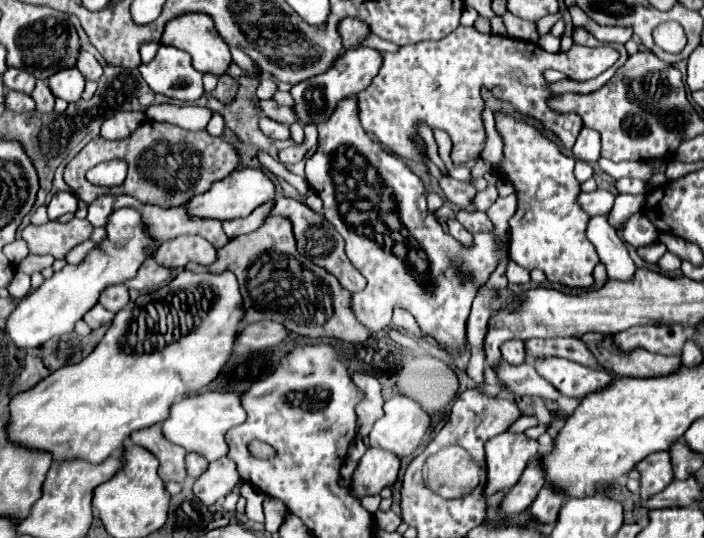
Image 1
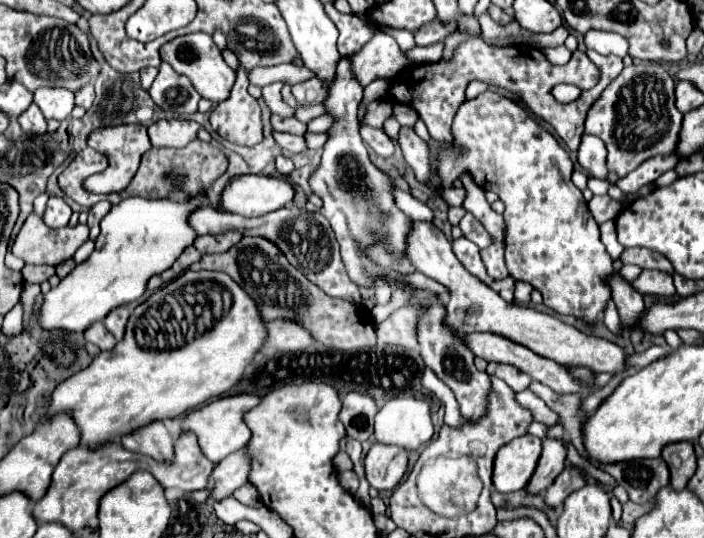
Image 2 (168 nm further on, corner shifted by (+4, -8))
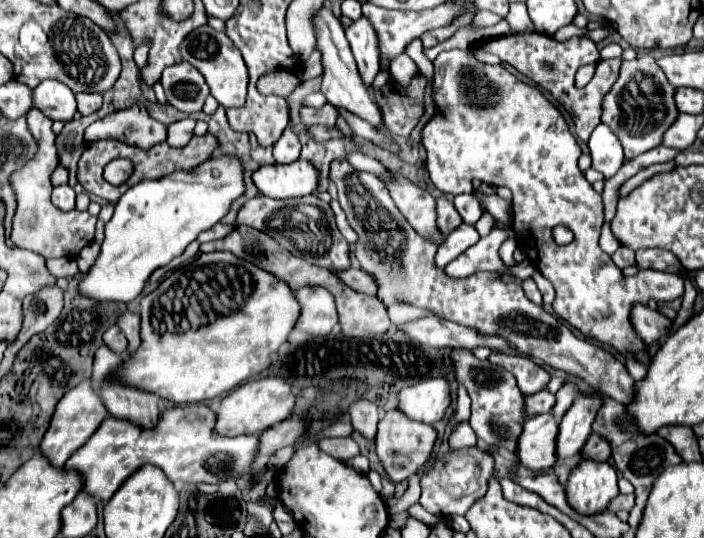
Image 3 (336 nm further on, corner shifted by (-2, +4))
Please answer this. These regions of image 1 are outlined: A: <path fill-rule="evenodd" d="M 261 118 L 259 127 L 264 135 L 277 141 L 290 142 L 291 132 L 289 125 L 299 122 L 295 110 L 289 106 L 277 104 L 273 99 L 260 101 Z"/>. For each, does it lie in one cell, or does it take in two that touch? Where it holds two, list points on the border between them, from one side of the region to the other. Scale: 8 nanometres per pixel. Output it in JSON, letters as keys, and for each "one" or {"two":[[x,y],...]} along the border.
{"A":{"two":[[261,115],[263,114],[288,125]]}}

